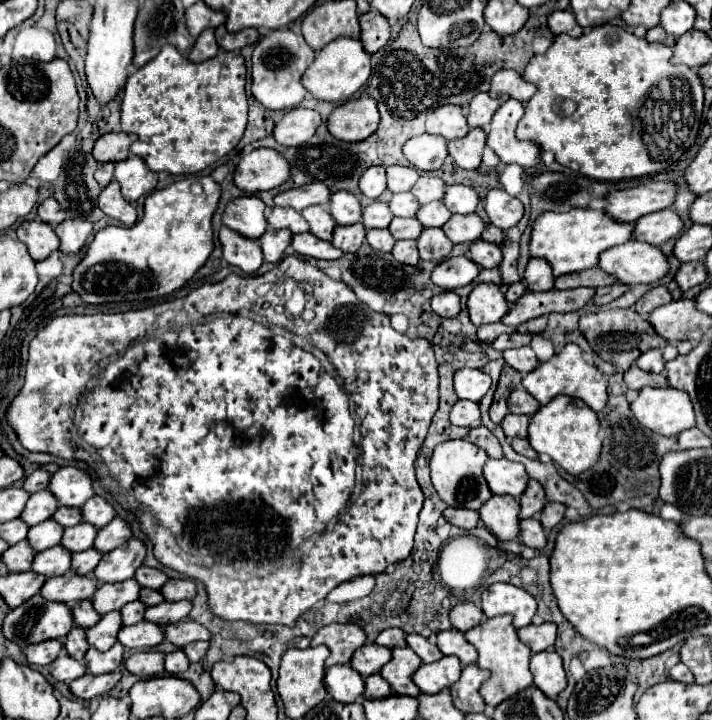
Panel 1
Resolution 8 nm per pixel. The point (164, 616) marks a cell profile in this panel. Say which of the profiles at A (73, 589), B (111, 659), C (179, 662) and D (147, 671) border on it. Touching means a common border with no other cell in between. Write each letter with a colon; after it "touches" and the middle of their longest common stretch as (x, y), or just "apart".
A: apart
B: apart
C: apart
D: apart

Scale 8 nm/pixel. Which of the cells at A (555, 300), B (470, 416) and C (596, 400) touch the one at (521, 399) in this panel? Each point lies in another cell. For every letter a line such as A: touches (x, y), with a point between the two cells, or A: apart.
A: apart
B: apart
C: touches (530, 394)

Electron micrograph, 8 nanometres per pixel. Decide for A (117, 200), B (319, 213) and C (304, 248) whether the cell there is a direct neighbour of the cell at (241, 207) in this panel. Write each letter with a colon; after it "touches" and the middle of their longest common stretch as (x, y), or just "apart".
A: apart
B: apart
C: apart

